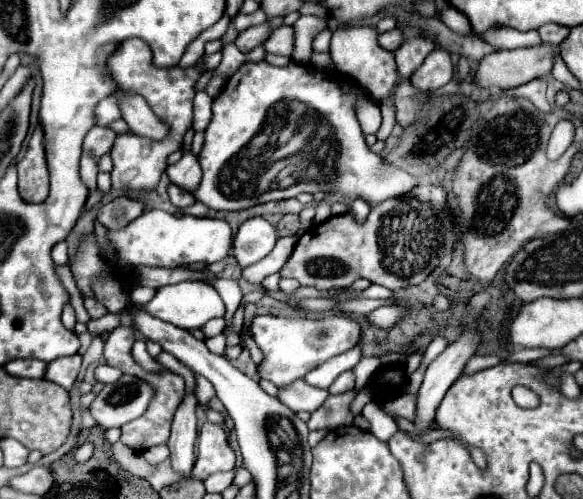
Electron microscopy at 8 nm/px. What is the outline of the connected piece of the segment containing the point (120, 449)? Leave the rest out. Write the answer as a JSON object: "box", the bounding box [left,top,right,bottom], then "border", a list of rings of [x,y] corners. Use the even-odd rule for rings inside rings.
{"box":[114,441,156,477],"border":[[[122,441],[114,443],[114,457],[120,463],[120,467],[124,467],[126,471],[130,471],[136,477],[150,477],[150,473],[156,469],[152,463],[148,463],[144,459],[142,451],[128,449],[128,445],[124,445]]]}

